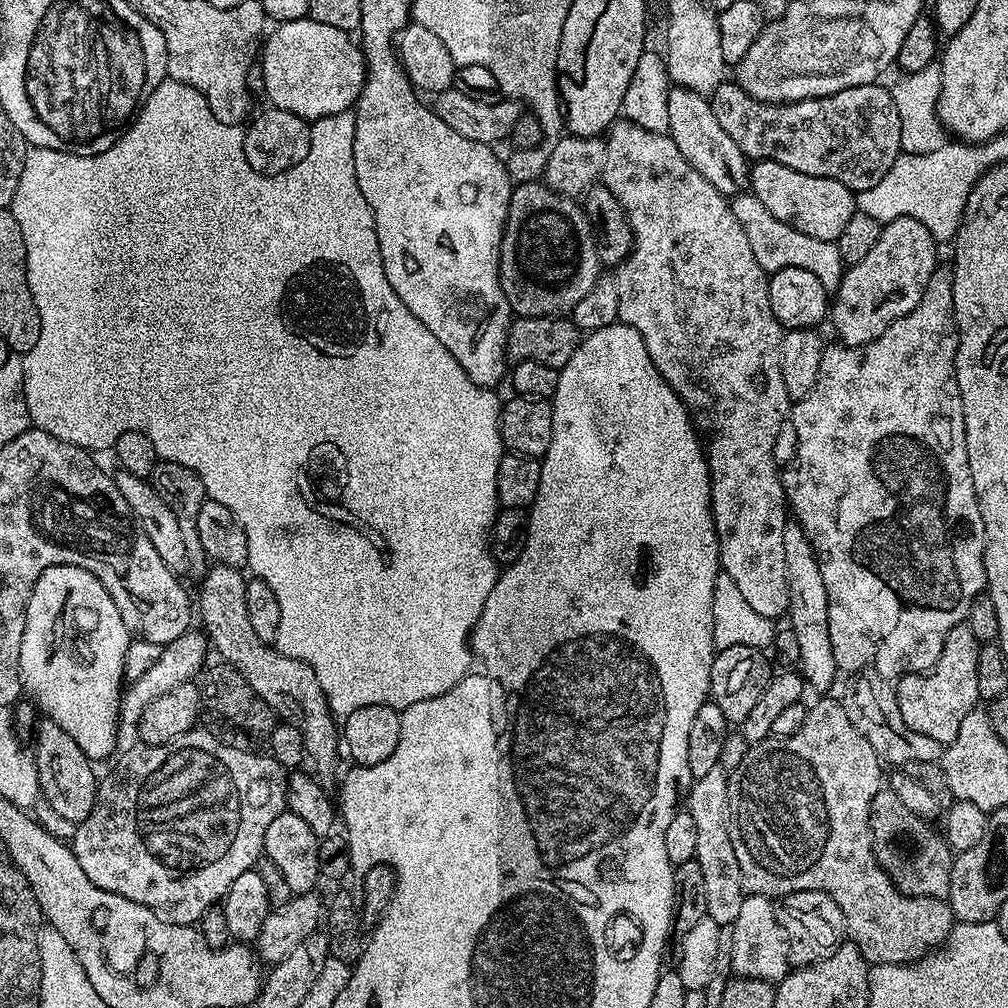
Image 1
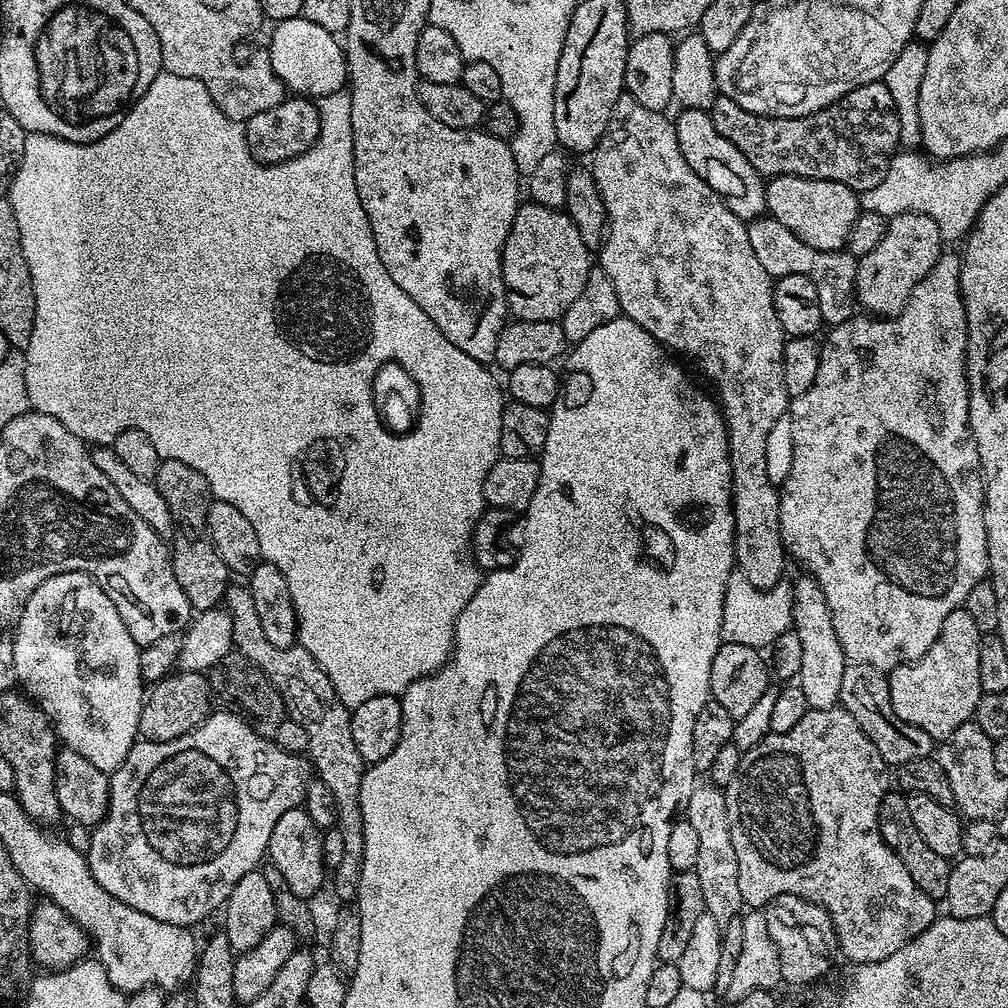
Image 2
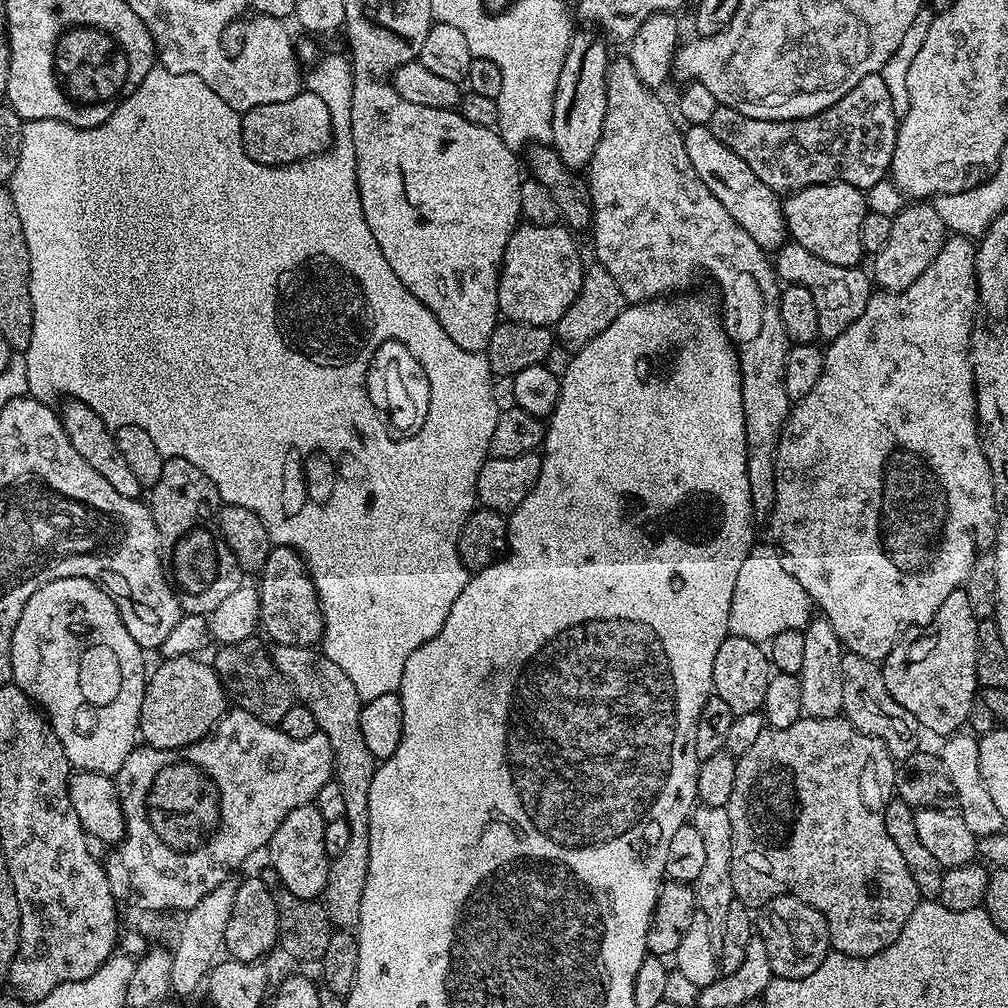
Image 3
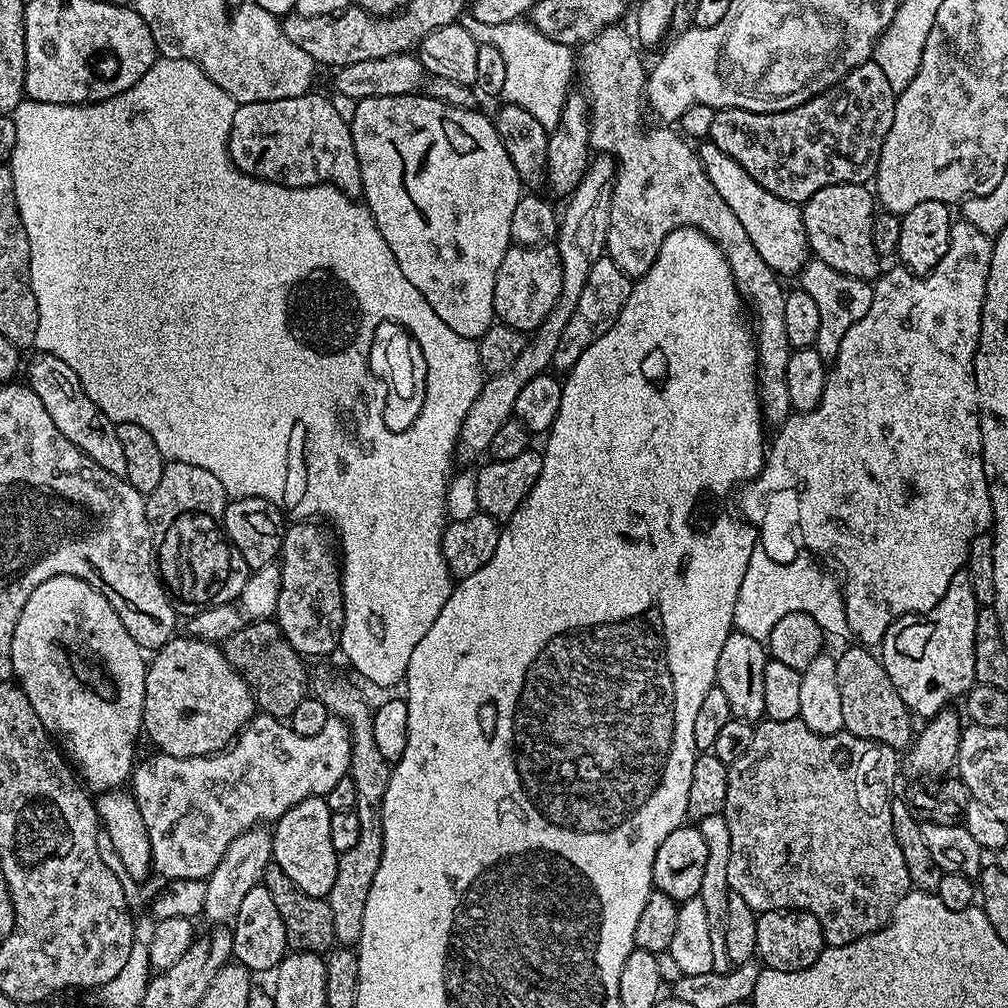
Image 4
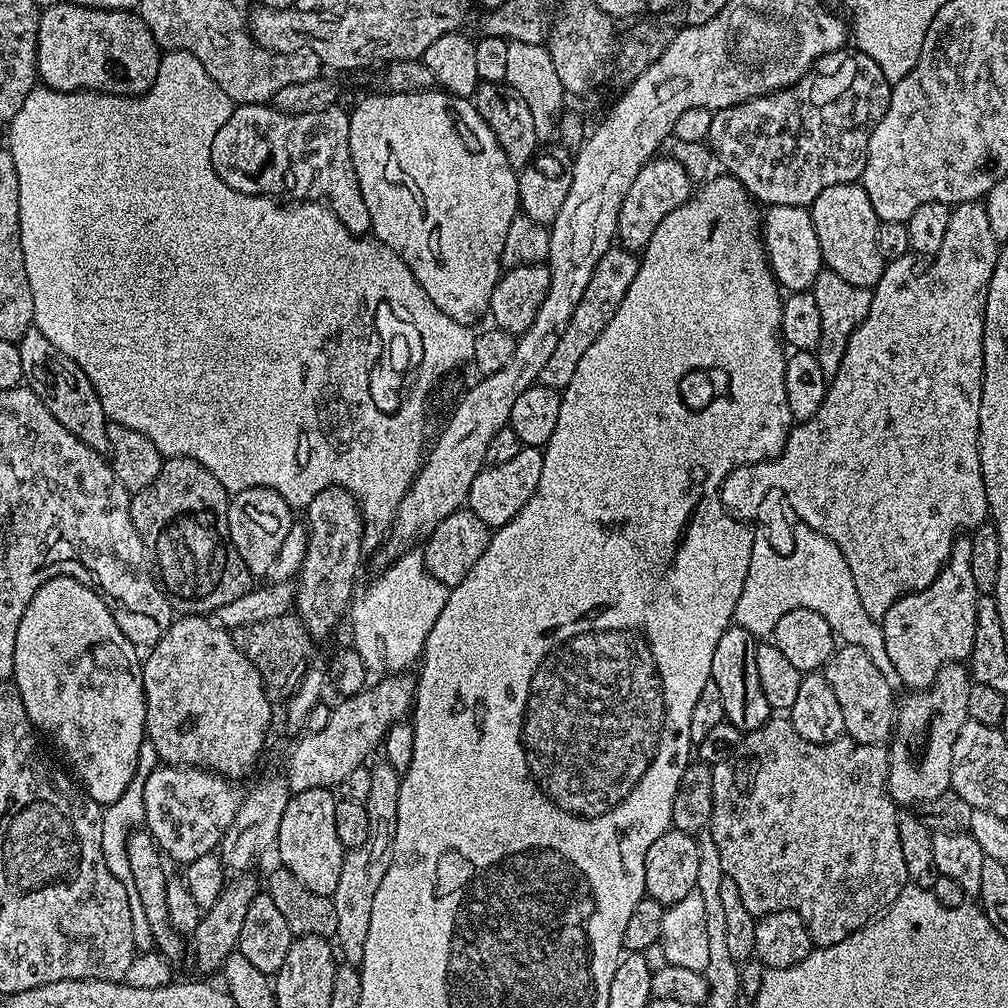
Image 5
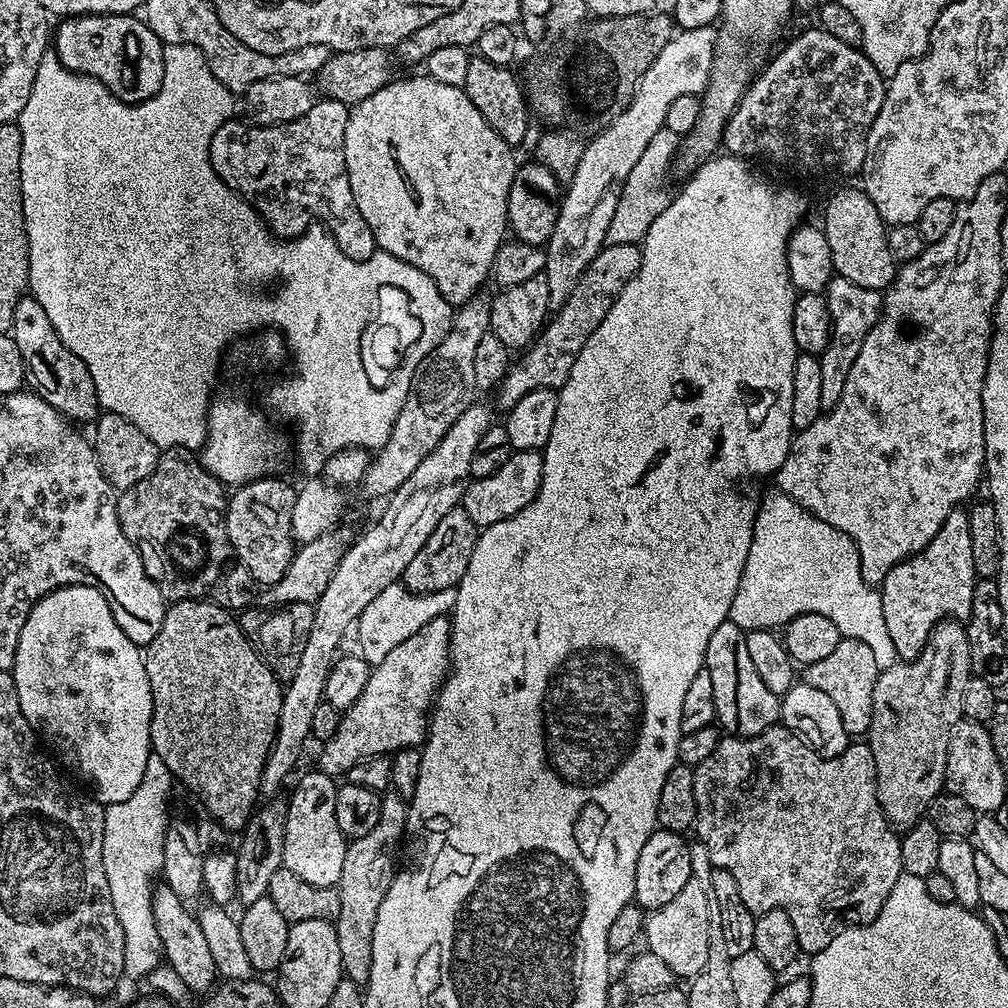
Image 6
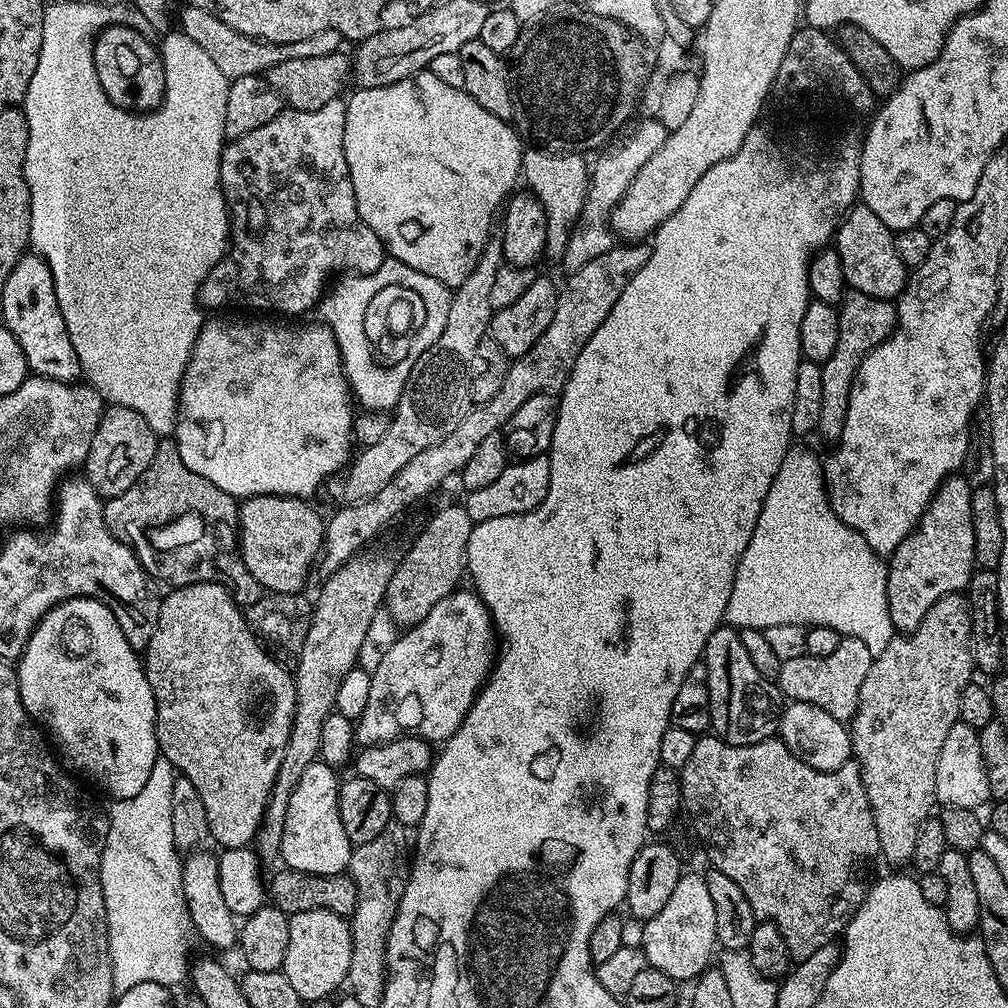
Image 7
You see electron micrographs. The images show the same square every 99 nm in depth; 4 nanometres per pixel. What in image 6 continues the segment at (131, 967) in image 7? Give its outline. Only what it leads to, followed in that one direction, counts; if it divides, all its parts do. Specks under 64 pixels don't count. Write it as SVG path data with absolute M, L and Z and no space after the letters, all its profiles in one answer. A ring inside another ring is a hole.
M154 754L149 756L146 774L142 774L138 790L134 790L126 802L105 807L102 834L102 866L110 886L114 914L118 914L118 922L122 922L124 971L129 977L149 975L148 984L152 987L149 989L156 994L167 993L167 988L181 993L185 991L182 977L162 962L158 926L152 909L152 889L164 870L164 832L170 823L168 795L172 792L172 784L174 777L166 762Z

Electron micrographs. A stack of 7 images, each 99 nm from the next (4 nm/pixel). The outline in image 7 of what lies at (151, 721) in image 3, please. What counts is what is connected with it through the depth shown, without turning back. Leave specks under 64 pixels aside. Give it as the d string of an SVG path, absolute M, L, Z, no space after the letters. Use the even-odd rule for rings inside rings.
M205 582L187 584L181 588L173 588L161 599L158 626L154 626L154 638L150 638L147 648L142 652L144 673L150 682L150 690L156 699L156 741L160 747L159 755L166 757L179 775L190 778L194 782L194 790L202 797L202 806L206 806L206 818L211 839L217 840L221 849L247 848L255 841L256 831L262 822L262 814L266 810L266 802L270 798L270 790L274 786L274 778L278 775L278 766L282 762L282 754L286 754L286 742L290 742L290 730L296 713L296 681L293 673L288 672L271 656L273 653L262 643L259 636L248 625L248 617L236 603L231 591L223 584Z

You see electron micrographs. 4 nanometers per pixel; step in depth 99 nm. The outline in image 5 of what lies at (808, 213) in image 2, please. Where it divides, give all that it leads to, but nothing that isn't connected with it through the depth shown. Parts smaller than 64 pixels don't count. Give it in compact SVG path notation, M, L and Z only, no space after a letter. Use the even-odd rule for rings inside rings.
M863 183L826 186L810 206L814 230L818 230L818 246L822 246L822 258L827 271L854 282L854 286L875 288L882 278L886 261L878 254L878 226L881 220L870 206L870 194Z

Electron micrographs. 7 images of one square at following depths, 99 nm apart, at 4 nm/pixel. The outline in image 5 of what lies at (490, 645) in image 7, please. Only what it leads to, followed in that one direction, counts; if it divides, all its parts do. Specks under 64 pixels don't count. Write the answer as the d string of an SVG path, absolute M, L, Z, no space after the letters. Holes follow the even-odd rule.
M388 674L376 685L365 687L356 696L345 696L332 709L330 722L322 730L308 732L288 756L286 779L293 793L315 788L335 789L364 759L384 743L389 728L401 723L411 713L416 695L416 680L408 674ZM373 687L373 688L372 688Z

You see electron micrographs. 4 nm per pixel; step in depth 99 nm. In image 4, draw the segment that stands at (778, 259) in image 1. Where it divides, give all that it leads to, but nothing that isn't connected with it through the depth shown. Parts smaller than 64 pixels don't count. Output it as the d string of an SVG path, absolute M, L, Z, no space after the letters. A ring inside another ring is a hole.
M815 258L809 259L799 272L798 284L806 290L806 294L810 294L810 298L814 298L818 306L818 338L814 346L825 362L831 362L838 354L838 346L842 346L842 338L846 338L846 330L850 330L850 326L854 326L854 322L870 310L873 285L850 274L842 274L834 270L834 266L826 266L826 262Z

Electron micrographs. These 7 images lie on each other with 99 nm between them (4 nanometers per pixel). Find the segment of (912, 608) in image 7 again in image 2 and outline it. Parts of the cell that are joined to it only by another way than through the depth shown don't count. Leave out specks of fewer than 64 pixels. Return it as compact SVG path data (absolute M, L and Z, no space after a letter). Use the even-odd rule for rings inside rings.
M963 606L954 609L950 618L942 622L942 630L934 646L930 646L930 650L926 650L922 658L911 660L909 664L899 664L897 668L887 673L890 702L894 702L894 714L898 714L902 722L910 722L910 726L918 726L918 730L926 730L926 734L930 734L934 742L948 740L950 734L958 730L958 726L969 723L975 717L976 707L982 695L978 682L978 646L981 635L974 618L970 618L970 614Z

